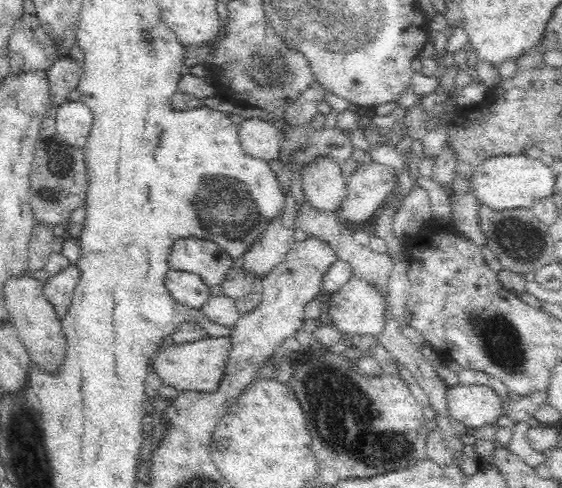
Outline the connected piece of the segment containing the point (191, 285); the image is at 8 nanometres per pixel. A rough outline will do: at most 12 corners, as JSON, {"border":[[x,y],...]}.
{"border":[[170,268],[164,281],[179,305],[200,310],[210,286],[200,274]]}

